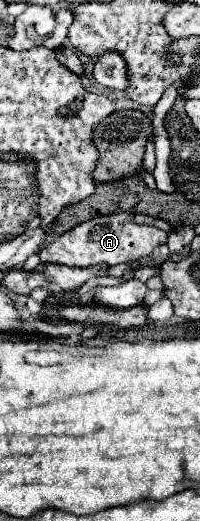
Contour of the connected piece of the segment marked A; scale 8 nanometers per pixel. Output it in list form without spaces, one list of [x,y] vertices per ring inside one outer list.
[[[128,193],[120,199],[120,211],[114,215],[104,215],[104,217],[96,217],[90,219],[70,231],[66,231],[64,235],[60,235],[54,243],[50,243],[48,247],[44,247],[40,251],[40,259],[44,263],[62,263],[62,265],[118,265],[118,263],[126,263],[130,259],[140,259],[152,253],[152,249],[160,243],[166,243],[168,233],[160,231],[158,227],[150,227],[150,225],[136,225],[132,221],[132,213],[130,209],[138,203],[138,197]]]

